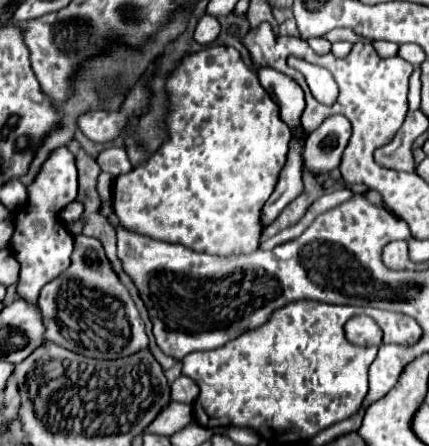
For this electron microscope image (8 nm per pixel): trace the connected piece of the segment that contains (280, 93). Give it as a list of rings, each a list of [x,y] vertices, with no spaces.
[[[261,67],[257,71],[259,83],[269,91],[271,99],[281,107],[281,117],[283,121],[291,127],[291,131],[299,131],[301,125],[301,113],[305,109],[305,99],[301,87],[289,79],[287,75],[271,69],[271,67]]]

